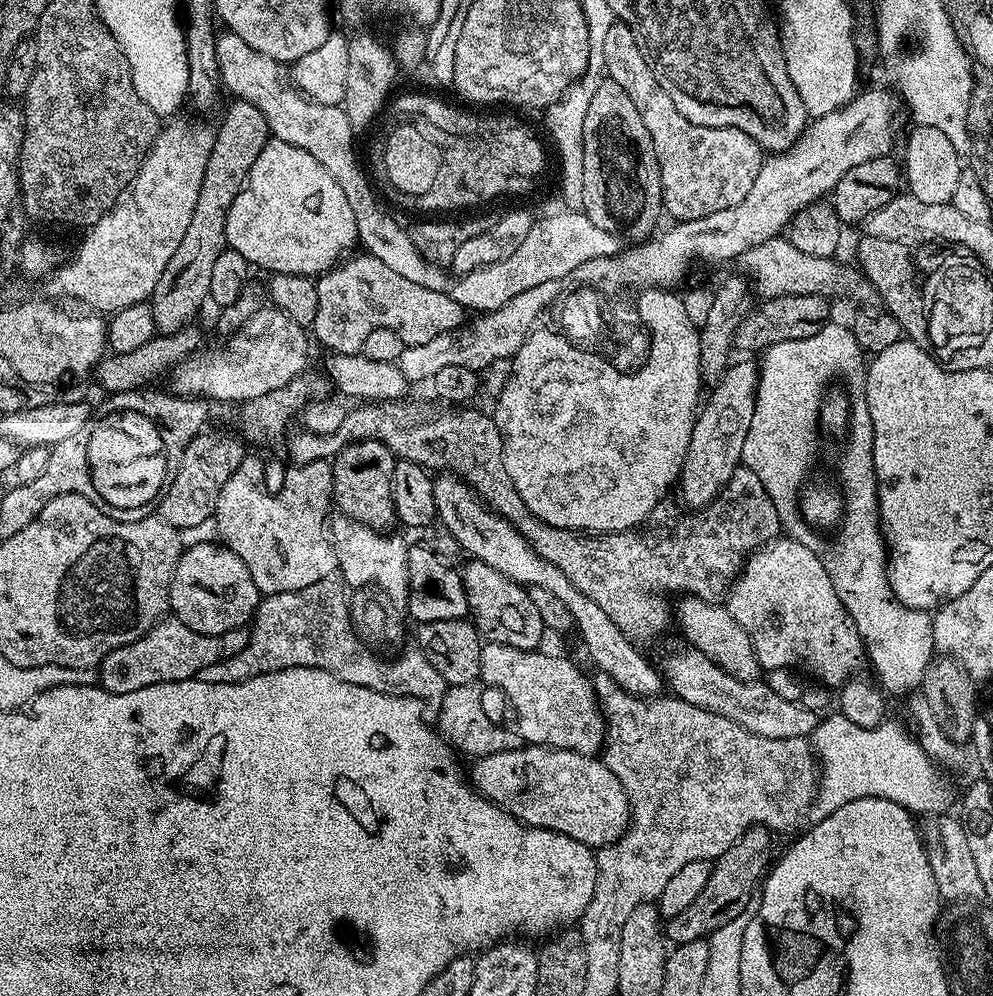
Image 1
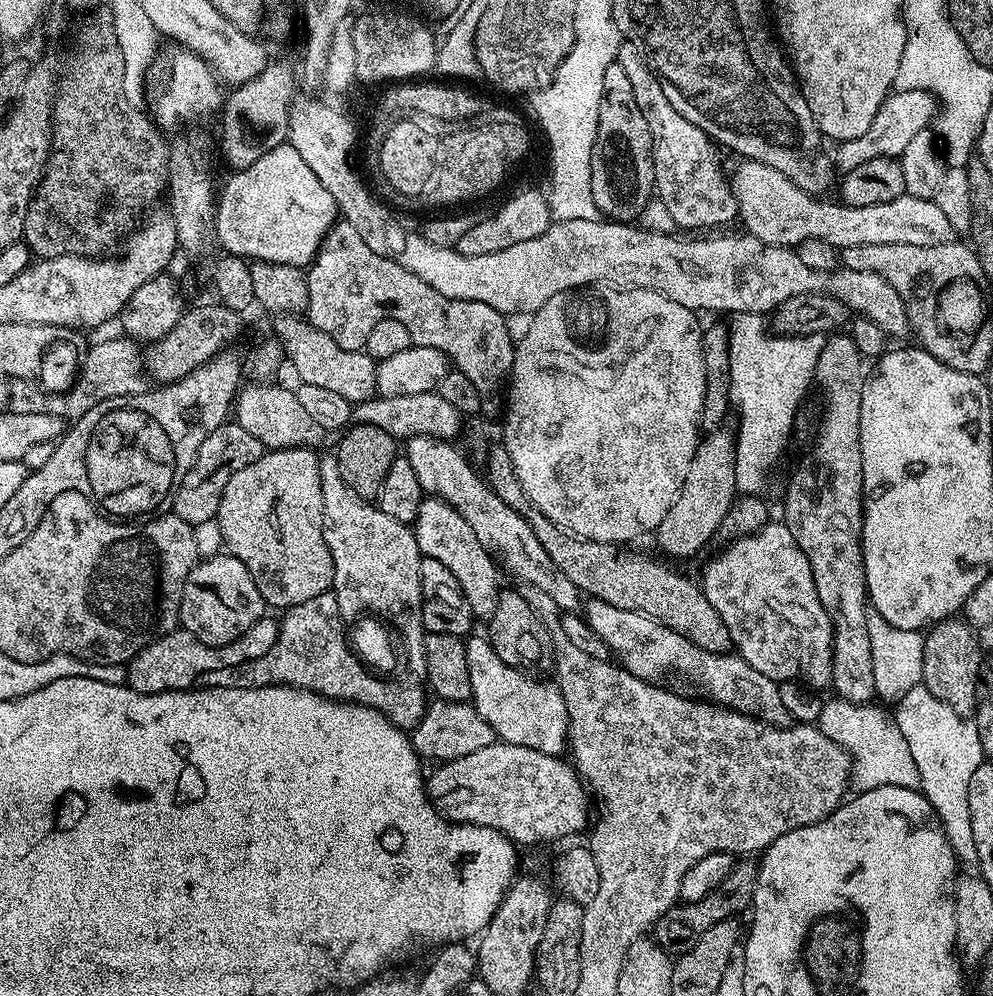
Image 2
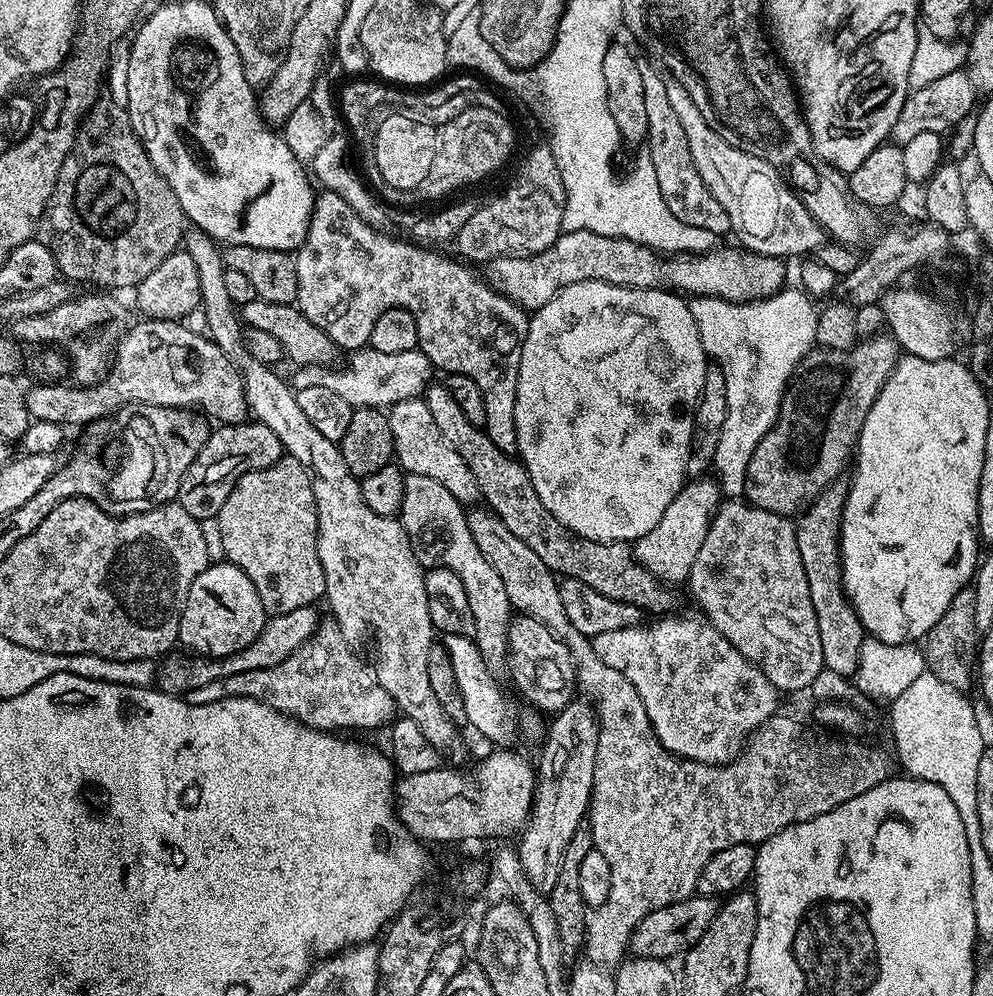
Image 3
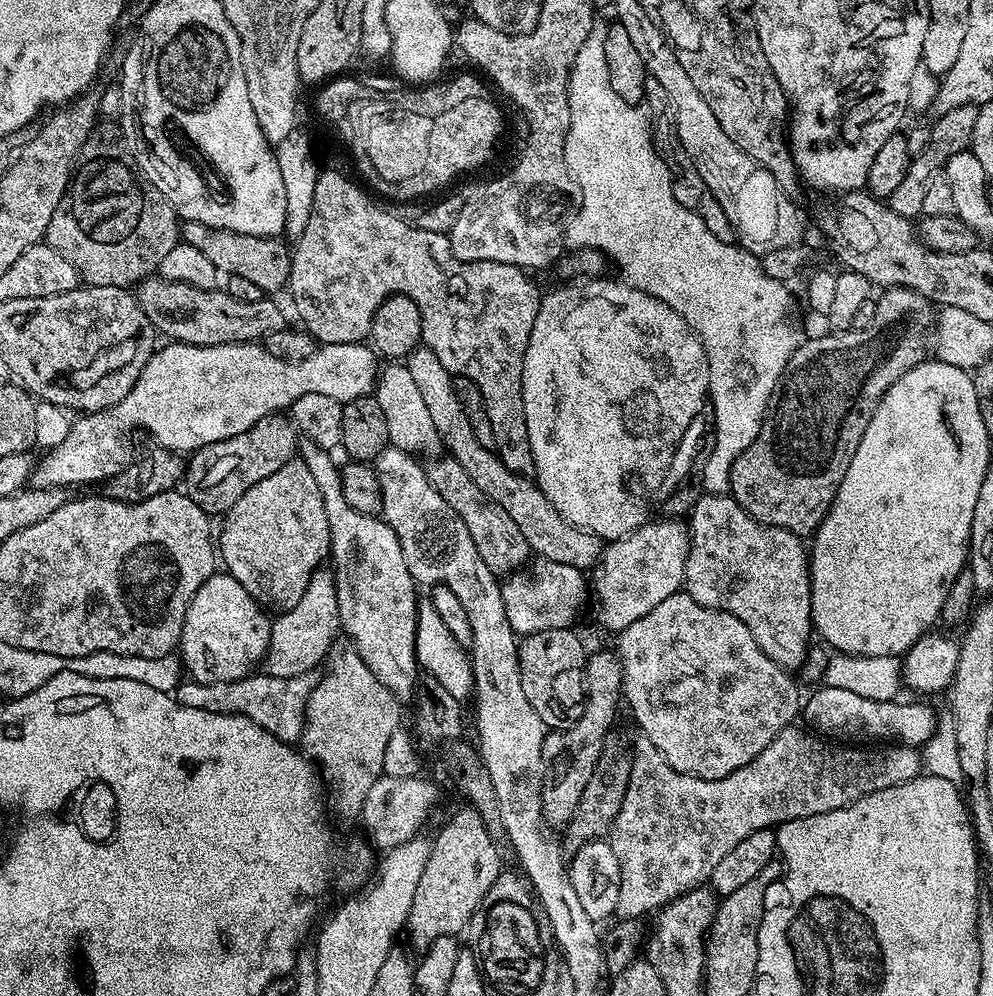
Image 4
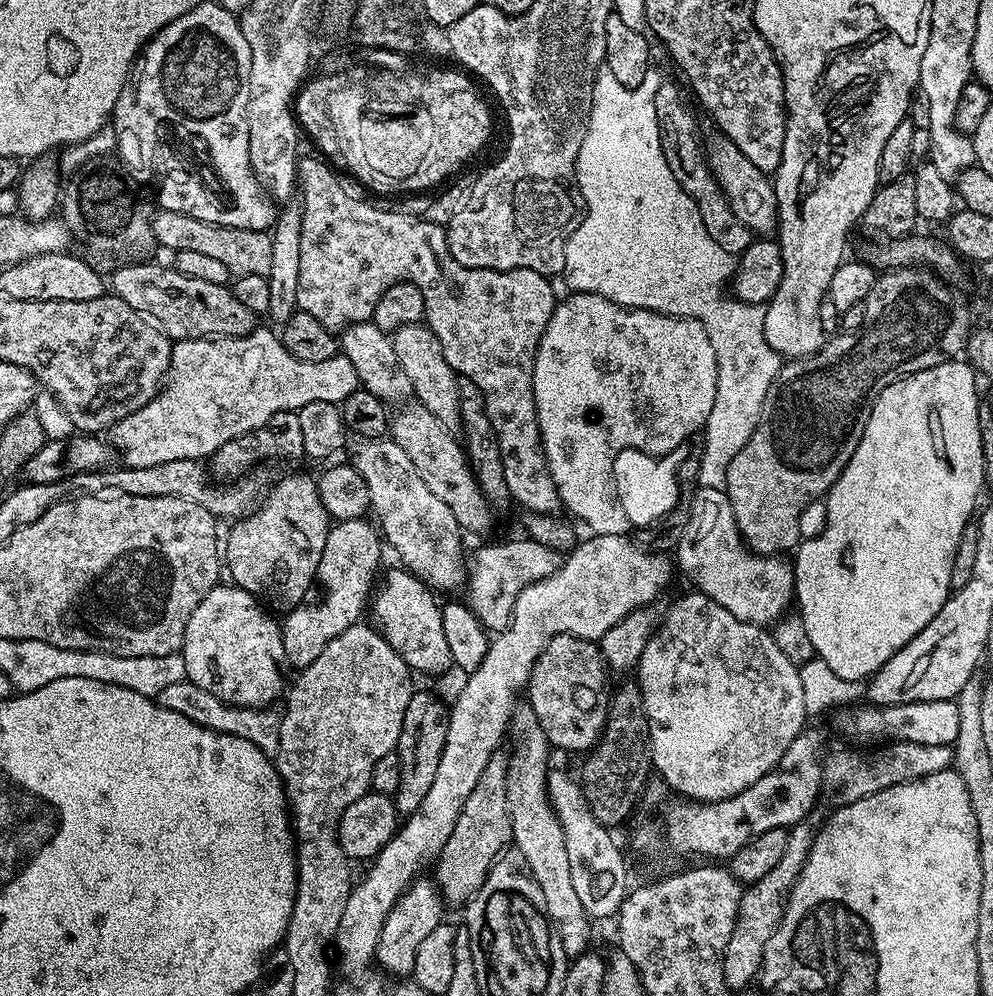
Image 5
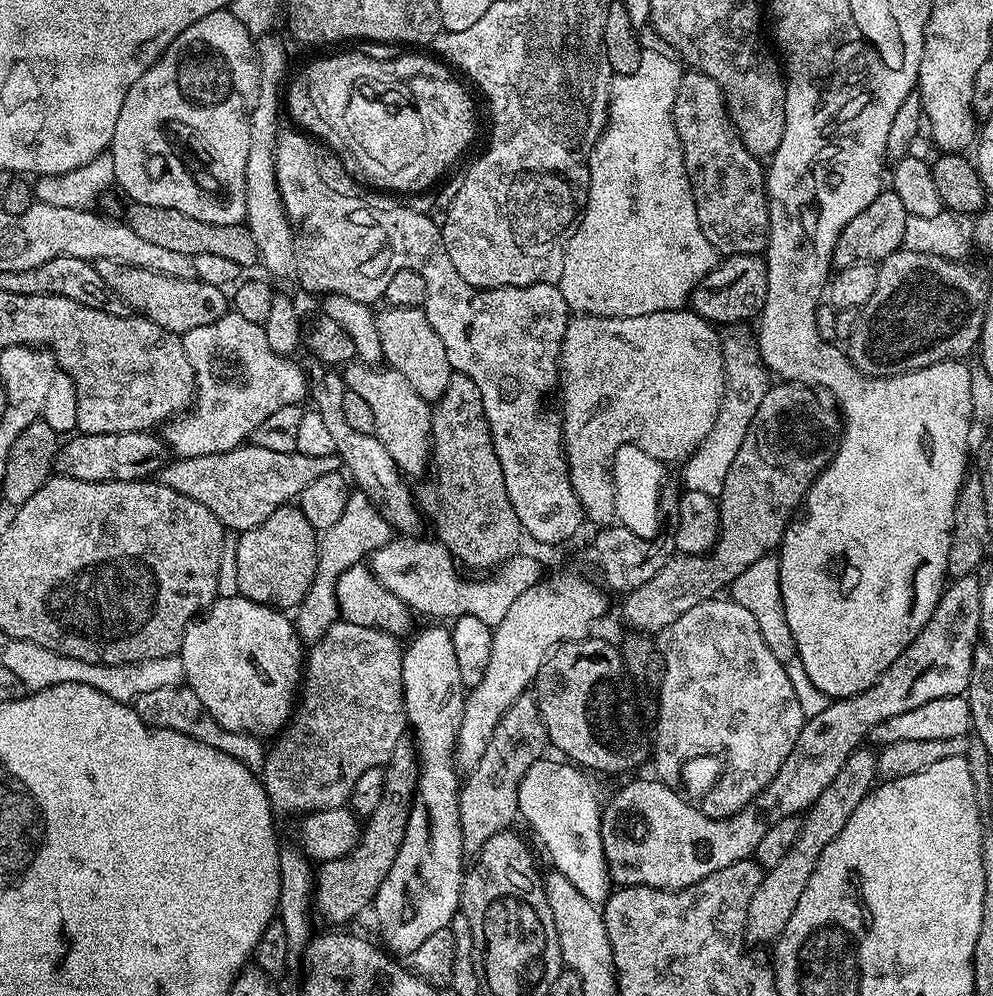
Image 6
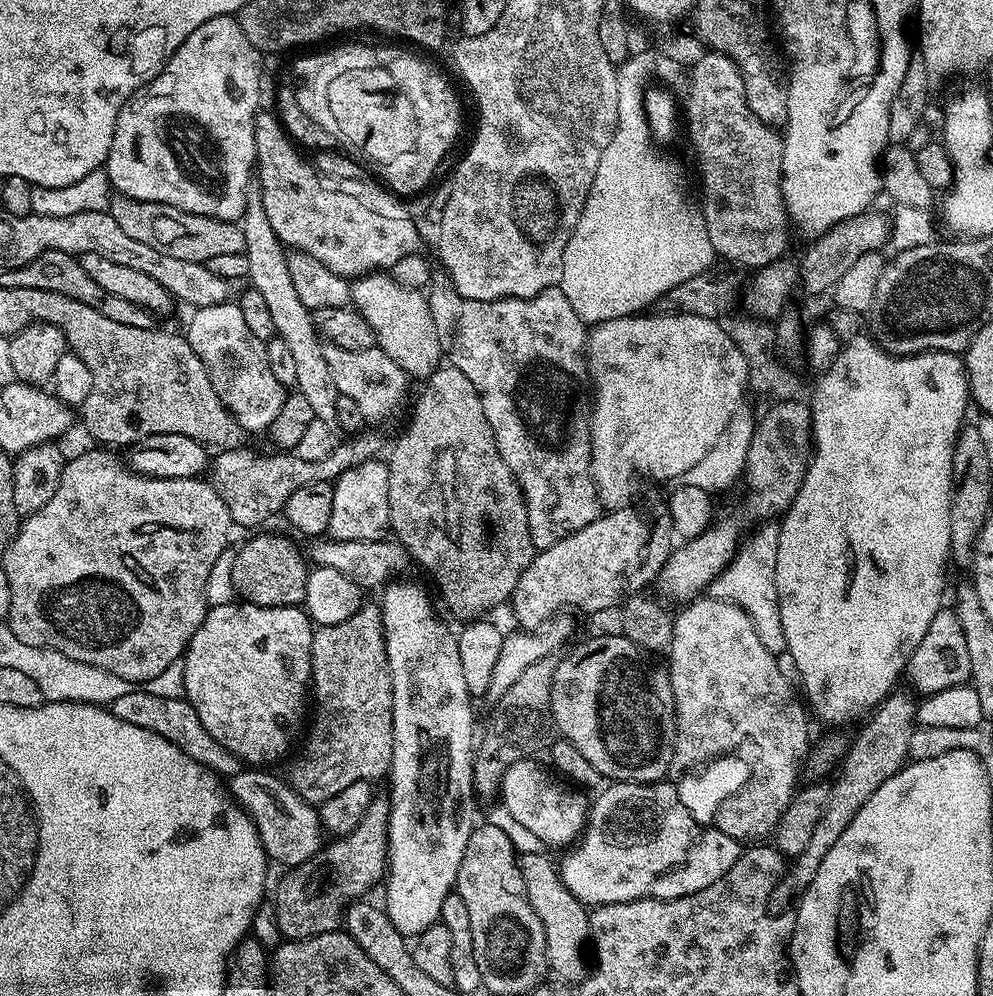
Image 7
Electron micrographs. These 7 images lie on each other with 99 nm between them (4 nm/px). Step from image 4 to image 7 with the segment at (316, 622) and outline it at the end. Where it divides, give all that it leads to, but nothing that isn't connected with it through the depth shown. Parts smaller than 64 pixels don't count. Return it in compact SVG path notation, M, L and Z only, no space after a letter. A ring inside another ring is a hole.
M373 458L343 472L332 484L334 510L327 535L333 540L379 540L389 531L390 478L383 459Z

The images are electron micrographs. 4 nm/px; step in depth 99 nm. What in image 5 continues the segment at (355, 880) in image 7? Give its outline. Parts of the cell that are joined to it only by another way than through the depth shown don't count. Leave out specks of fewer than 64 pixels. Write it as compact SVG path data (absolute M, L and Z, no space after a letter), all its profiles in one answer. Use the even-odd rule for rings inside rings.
M413 691L410 706L406 706L406 718L402 718L402 734L396 743L396 757L400 760L400 778L398 791L394 796L397 813L411 814L418 810L422 798L434 783L434 774L438 770L438 761L446 746L448 729L447 703L443 704L432 692Z

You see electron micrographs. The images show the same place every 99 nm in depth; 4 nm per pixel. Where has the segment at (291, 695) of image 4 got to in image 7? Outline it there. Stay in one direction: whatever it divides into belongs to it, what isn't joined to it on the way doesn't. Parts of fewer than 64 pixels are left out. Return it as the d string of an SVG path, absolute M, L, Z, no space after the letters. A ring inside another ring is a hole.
M133 690L122 694L122 698L114 698L110 705L110 710L122 722L130 722L130 726L142 726L150 729L154 734L166 738L170 742L177 744L182 751L190 754L196 762L206 766L221 778L231 778L238 775L242 770L242 762L238 757L226 750L210 734L206 734L206 726L198 718L194 706L186 698L162 698L158 694L150 694L146 690Z

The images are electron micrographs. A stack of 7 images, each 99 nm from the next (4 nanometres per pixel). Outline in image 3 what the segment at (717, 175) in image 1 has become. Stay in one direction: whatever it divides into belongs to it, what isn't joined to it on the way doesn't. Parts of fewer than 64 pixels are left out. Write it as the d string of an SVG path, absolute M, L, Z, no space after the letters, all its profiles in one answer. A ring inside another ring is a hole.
M641 63L640 69L642 87L646 90L647 155L654 166L654 174L658 174L658 190L662 190L662 198L666 198L666 206L670 206L670 214L674 214L674 218L686 222L686 226L710 230L718 238L724 238L724 235L727 237L732 231L730 218L700 180L698 170L690 158L690 146L686 146L686 134L678 122L678 114L674 114L674 109L670 106L666 94L666 79L656 73L657 65L652 64Z

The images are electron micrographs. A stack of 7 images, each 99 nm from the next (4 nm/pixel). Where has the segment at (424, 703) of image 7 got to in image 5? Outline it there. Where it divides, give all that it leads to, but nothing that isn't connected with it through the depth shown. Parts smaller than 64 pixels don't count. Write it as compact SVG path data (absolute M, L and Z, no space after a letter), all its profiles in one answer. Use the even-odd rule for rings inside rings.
M417 878L409 884L407 890L394 902L390 914L386 914L386 922L382 926L382 934L378 938L376 947L377 965L384 964L388 972L393 972L396 978L407 977L414 970L414 957L418 955L418 942L426 939L426 934L434 930L445 919L445 901L440 889L431 879Z

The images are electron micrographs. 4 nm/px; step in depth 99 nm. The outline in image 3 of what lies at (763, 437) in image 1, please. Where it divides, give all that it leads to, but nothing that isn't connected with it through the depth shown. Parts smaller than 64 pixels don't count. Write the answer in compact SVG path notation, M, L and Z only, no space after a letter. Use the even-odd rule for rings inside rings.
M785 286L773 296L743 302L691 297L688 309L694 314L705 353L726 378L726 422L714 453L714 476L728 500L743 497L746 466L760 439L776 424L784 390L798 362L816 344L818 308L812 304L813 297L799 286Z

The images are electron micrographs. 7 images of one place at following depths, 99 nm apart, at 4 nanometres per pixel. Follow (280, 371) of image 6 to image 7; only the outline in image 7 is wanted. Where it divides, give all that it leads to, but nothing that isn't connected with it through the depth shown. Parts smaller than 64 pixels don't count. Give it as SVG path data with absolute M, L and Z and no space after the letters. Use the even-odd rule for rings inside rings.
M229 302L206 306L195 309L191 315L186 335L194 354L198 354L198 358L206 366L214 394L218 394L226 411L240 423L245 433L263 433L272 425L274 418L278 418L278 410L282 410L282 402L286 395L286 388L278 382L277 378L274 378L270 372L270 366L267 365L265 341L254 338L254 334L250 334L250 329L246 327L246 321L242 318L239 303Z

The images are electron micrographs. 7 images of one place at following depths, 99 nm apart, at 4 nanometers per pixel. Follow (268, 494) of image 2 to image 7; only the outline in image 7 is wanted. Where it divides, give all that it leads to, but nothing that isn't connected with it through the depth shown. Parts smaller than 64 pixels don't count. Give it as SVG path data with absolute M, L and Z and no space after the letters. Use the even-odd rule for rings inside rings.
M256 536L236 548L234 590L241 601L267 608L290 608L303 605L309 565L288 540L280 536Z

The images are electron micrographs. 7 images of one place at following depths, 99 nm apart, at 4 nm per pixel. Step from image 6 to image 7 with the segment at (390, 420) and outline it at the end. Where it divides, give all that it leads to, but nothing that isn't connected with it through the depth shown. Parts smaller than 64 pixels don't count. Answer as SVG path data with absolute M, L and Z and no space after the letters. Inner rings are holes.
M333 344L324 349L326 366L330 366L330 378L342 396L351 398L362 410L365 421L384 420L388 411L396 404L396 399L404 392L408 377L382 349L375 346L366 350L342 350Z

